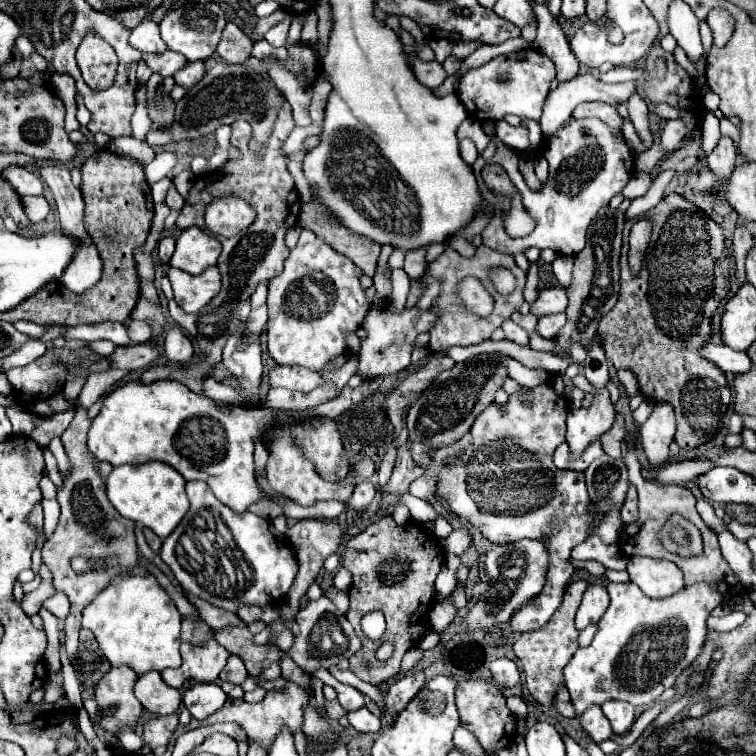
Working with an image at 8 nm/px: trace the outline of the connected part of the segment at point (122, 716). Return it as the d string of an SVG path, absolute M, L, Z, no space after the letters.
M113 667L97 685L95 697L103 713L101 725L117 733L119 725L135 725L143 705L133 693L137 673L131 667Z

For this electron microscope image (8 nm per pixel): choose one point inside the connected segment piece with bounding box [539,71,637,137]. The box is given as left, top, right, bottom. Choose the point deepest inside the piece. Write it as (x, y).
(560, 103)

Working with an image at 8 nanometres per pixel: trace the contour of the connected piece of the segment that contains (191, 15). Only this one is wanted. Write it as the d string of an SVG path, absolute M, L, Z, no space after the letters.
M185 3L165 15L161 21L161 39L165 45L181 55L185 55L187 61L197 61L197 59L207 59L215 53L215 47L221 39L221 31L225 27L227 19L223 9L217 3Z

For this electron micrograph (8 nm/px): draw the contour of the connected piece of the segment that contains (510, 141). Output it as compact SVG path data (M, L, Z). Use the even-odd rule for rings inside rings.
M499 121L497 123L497 137L513 149L519 149L519 151L529 149L529 137L527 137L525 127L513 127L507 121Z

